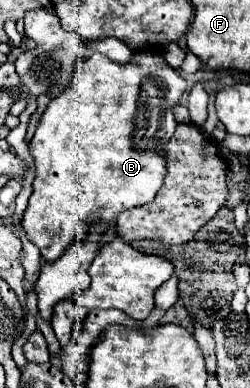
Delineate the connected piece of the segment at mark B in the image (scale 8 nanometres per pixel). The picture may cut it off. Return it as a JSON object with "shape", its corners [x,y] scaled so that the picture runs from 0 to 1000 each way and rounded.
{"shape":[[[364,137],[332,178],[300,193],[284,229],[204,255],[116,363],[116,394],[140,415],[140,466],[132,503],[92,549],[108,616],[156,637],[180,678],[228,673],[340,606],[364,575],[420,575],[428,590],[460,590],[468,554],[524,534],[612,523],[668,451],[660,374],[708,327],[692,271],[716,265],[740,224],[732,198],[636,137],[540,137],[516,168],[476,168],[404,137]]]}

